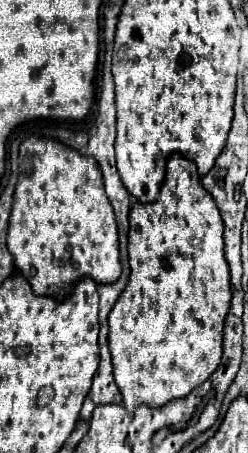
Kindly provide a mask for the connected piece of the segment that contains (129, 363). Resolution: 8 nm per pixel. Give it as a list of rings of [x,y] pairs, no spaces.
[[[171,156],[161,198],[153,204],[137,202],[131,208],[129,224],[131,276],[109,314],[113,374],[127,410],[141,404],[159,408],[171,400],[189,396],[221,364],[223,324],[231,308],[231,276],[223,254],[223,220],[215,200],[201,186],[197,166],[183,156]]]

